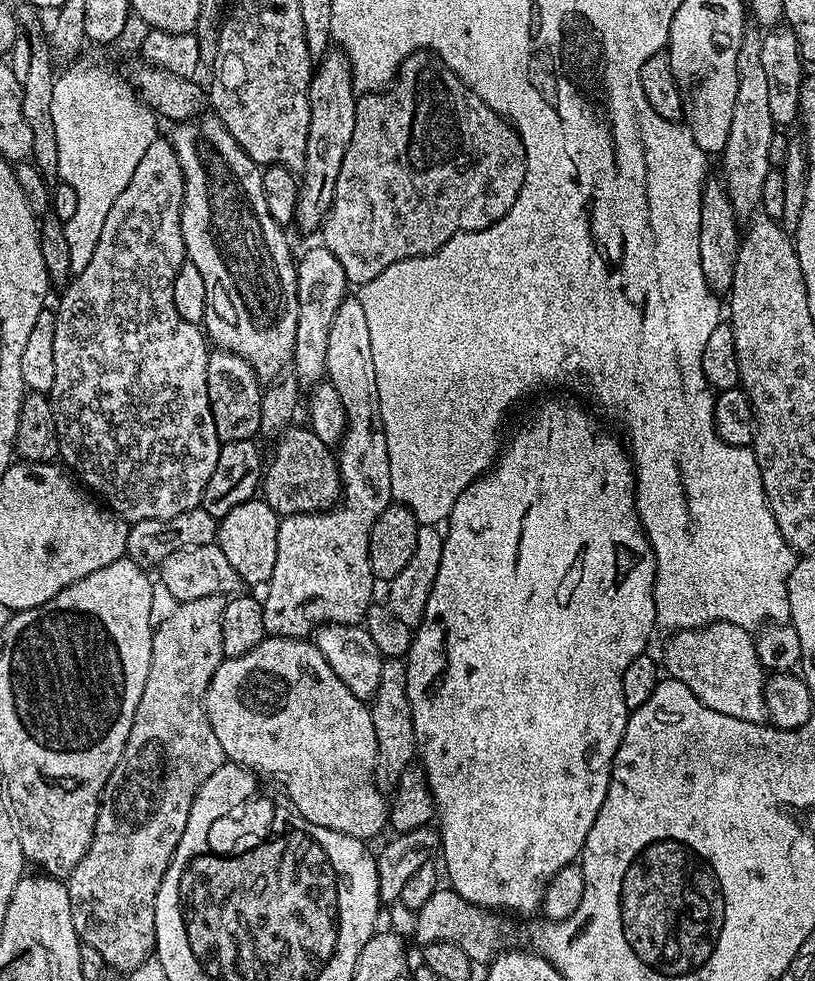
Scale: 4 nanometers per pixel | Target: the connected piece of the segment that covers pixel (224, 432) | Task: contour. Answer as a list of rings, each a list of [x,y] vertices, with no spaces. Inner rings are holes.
[[[212,350],[208,354],[206,366],[206,382],[210,410],[214,414],[214,430],[222,442],[238,442],[250,440],[261,431],[260,397],[262,384],[256,372],[238,354],[223,350]]]

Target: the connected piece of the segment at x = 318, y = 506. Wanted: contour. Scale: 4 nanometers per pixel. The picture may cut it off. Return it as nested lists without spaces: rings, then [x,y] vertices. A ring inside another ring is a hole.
[[[289,426],[279,433],[272,461],[262,468],[262,498],[277,516],[293,516],[303,512],[323,512],[342,496],[340,466],[335,451],[307,426]]]

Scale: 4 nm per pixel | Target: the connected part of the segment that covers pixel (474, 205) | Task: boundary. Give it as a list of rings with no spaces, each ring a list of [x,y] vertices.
[[[427,50],[410,54],[402,61],[396,71],[396,79],[387,88],[378,92],[365,92],[356,101],[356,121],[354,135],[346,146],[346,154],[342,158],[342,170],[338,170],[338,182],[334,182],[334,202],[324,217],[322,233],[324,232],[323,247],[338,258],[338,263],[346,274],[349,285],[359,286],[378,278],[386,266],[394,266],[394,262],[402,262],[411,256],[428,256],[437,252],[450,238],[460,232],[477,232],[486,226],[496,224],[514,206],[514,198],[522,190],[522,182],[526,178],[526,154],[516,129],[508,123],[505,117],[495,112],[458,74],[451,72],[441,61],[440,57],[432,55]]]

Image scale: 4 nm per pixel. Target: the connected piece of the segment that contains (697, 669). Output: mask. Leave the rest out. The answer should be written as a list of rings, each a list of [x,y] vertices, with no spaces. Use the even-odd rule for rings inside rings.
[[[720,620],[716,624],[705,624],[702,628],[676,630],[671,633],[668,645],[664,648],[664,664],[668,667],[667,675],[673,680],[682,682],[710,710],[718,710],[718,714],[730,714],[730,718],[742,718],[742,722],[764,724],[768,720],[766,698],[764,697],[764,681],[766,669],[760,663],[756,653],[756,642],[753,633],[742,626],[734,626],[730,622]]]

